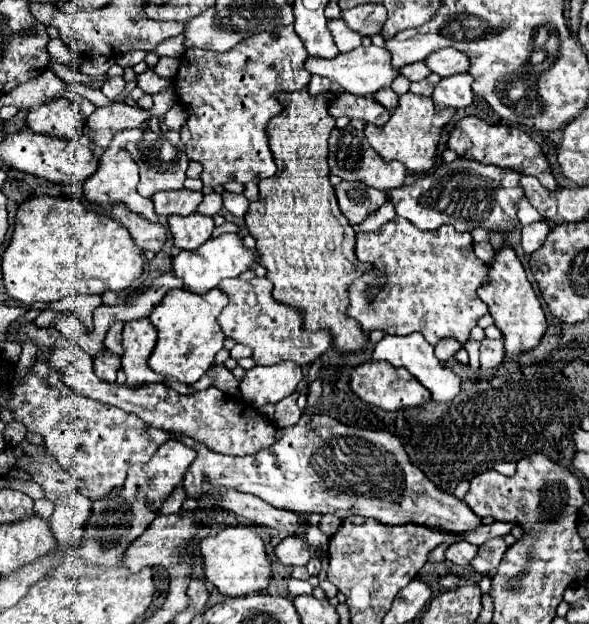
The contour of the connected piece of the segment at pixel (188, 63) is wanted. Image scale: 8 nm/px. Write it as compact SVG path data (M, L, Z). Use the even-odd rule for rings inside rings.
M293 26L275 28L271 32L259 32L255 36L241 40L235 48L223 54L201 50L201 48L185 50L185 54L179 58L181 66L173 84L175 84L175 94L179 104L189 114L187 126L191 132L191 140L187 142L185 152L189 160L203 164L201 182L205 186L215 188L231 180L239 184L247 184L247 182L259 182L263 178L275 176L277 164L269 148L267 122L283 112L283 106L279 104L275 94L297 92L309 84L311 74L303 66L305 58L307 58L307 50L303 48L303 42L299 40L299 36L295 36Z

